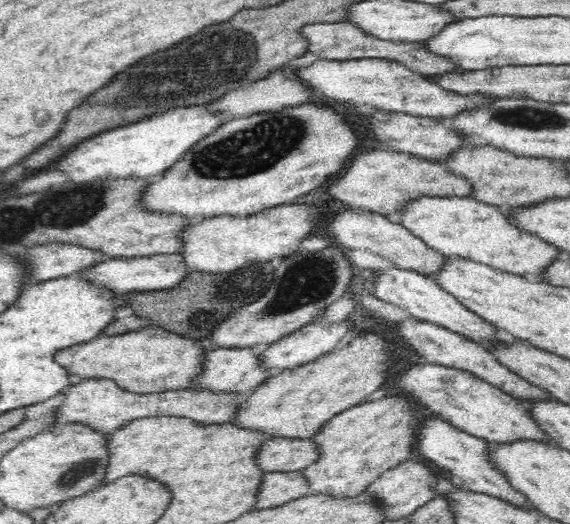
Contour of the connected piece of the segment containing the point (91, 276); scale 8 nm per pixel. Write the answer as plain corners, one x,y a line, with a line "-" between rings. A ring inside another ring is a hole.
175,252
138,258
107,258
93,267
79,271
77,276
100,287
107,287
118,295
123,295
129,292
175,288
180,281
186,279
188,272
188,269
185,268
185,262
183,262
183,256
179,252

